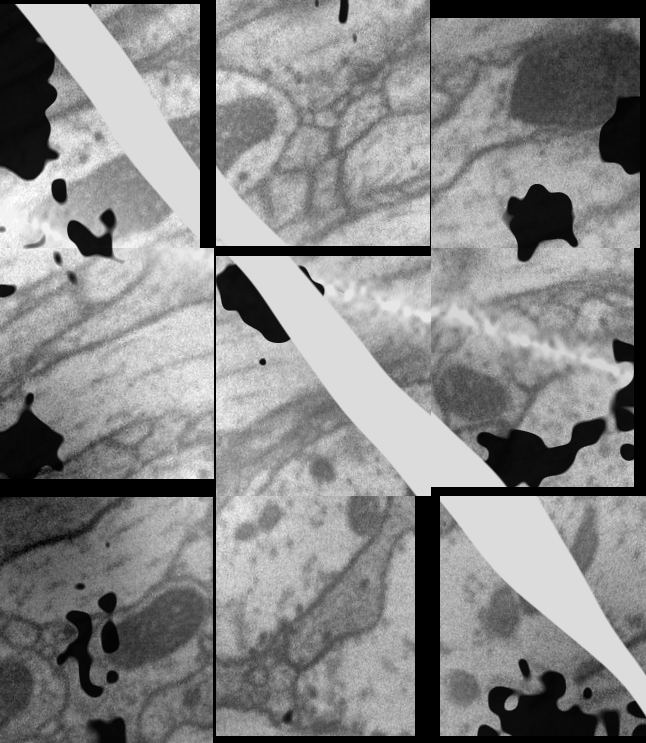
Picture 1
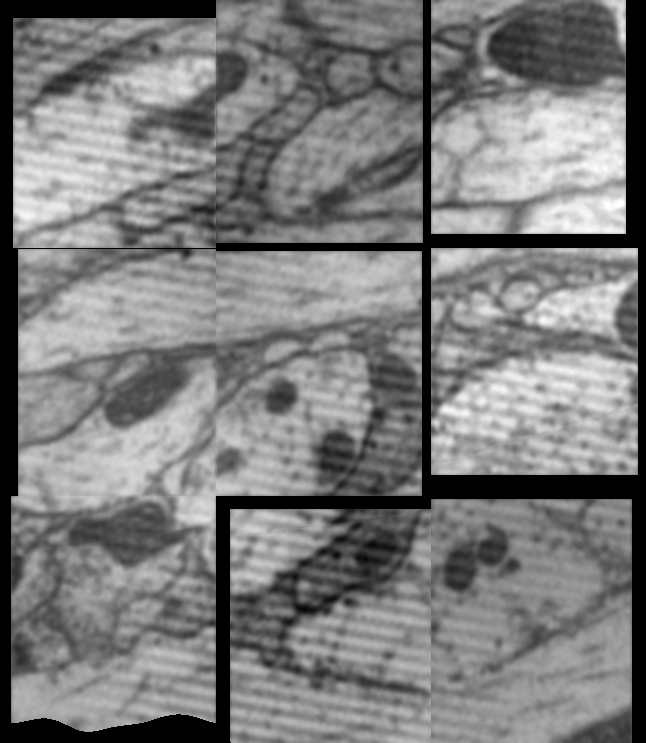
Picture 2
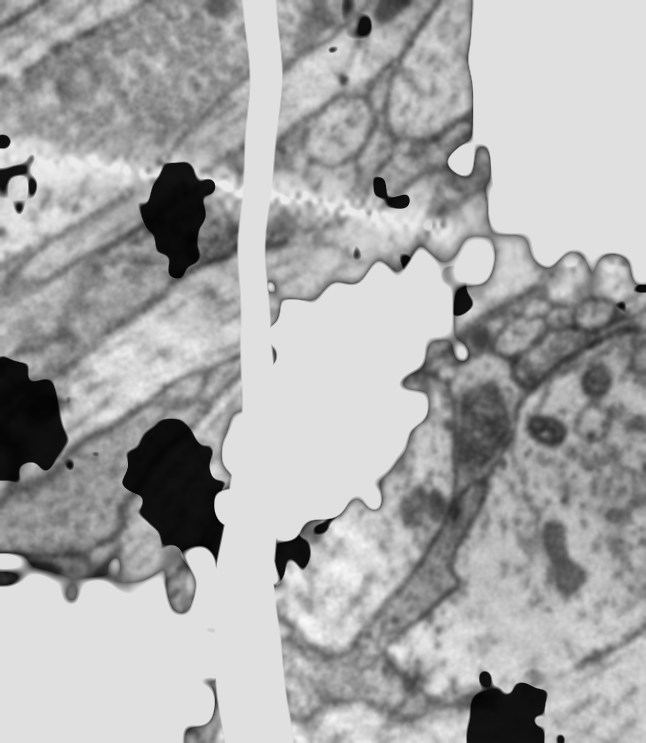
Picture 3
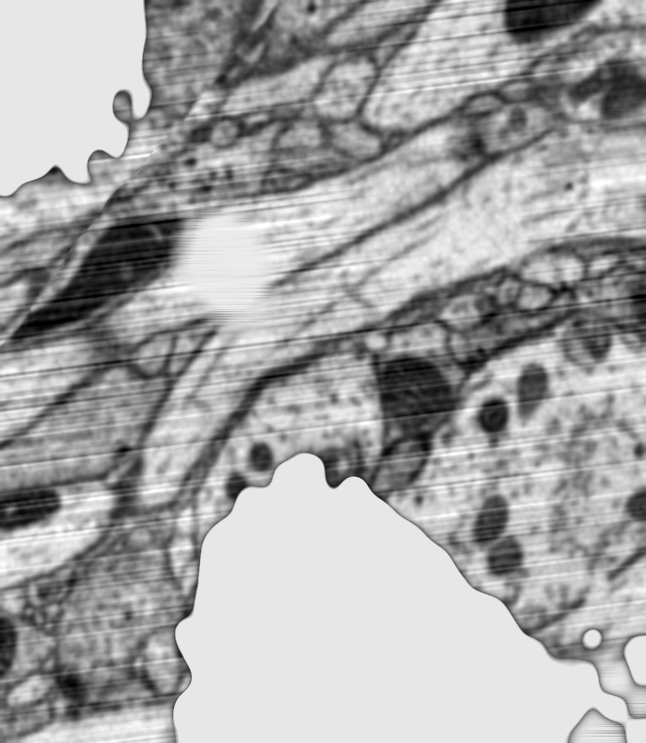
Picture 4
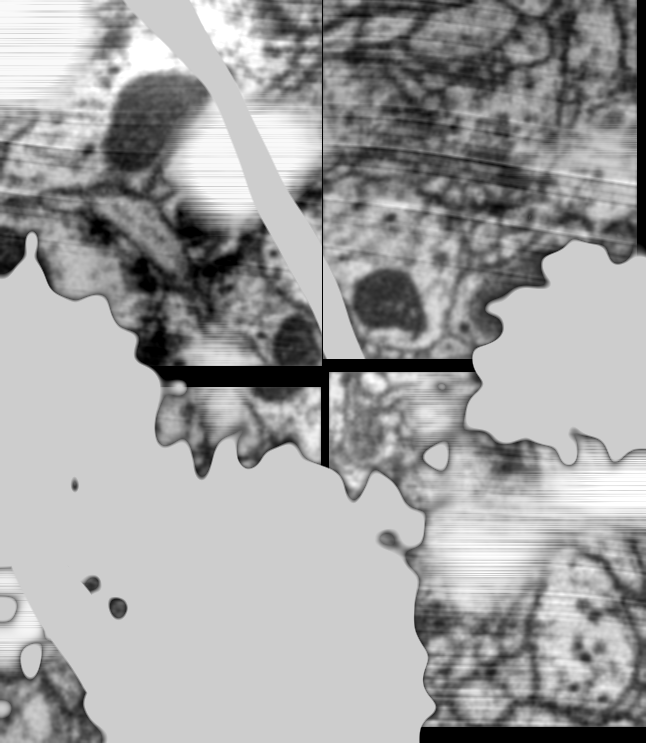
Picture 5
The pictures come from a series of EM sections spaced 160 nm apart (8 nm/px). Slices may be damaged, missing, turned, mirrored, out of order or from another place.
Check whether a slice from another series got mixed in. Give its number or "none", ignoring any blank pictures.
5

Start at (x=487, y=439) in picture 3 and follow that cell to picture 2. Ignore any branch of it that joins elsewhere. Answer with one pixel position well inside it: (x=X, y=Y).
(x=405, y=368)

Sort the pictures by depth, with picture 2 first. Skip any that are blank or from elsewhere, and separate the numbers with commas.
2, 1, 4, 3

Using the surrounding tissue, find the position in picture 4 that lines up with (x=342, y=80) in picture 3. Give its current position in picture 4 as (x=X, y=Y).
(x=336, y=45)

